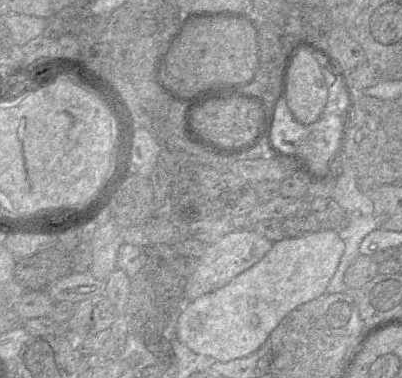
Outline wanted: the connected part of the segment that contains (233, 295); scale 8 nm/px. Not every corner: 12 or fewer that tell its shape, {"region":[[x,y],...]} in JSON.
{"region":[[338,230],[273,242],[186,301],[176,338],[226,362],[326,293]]}

